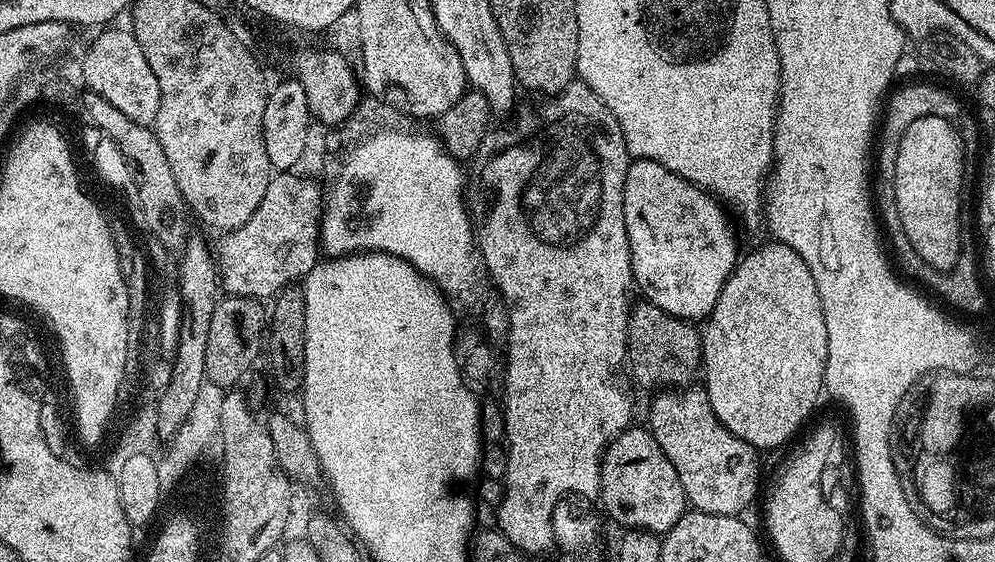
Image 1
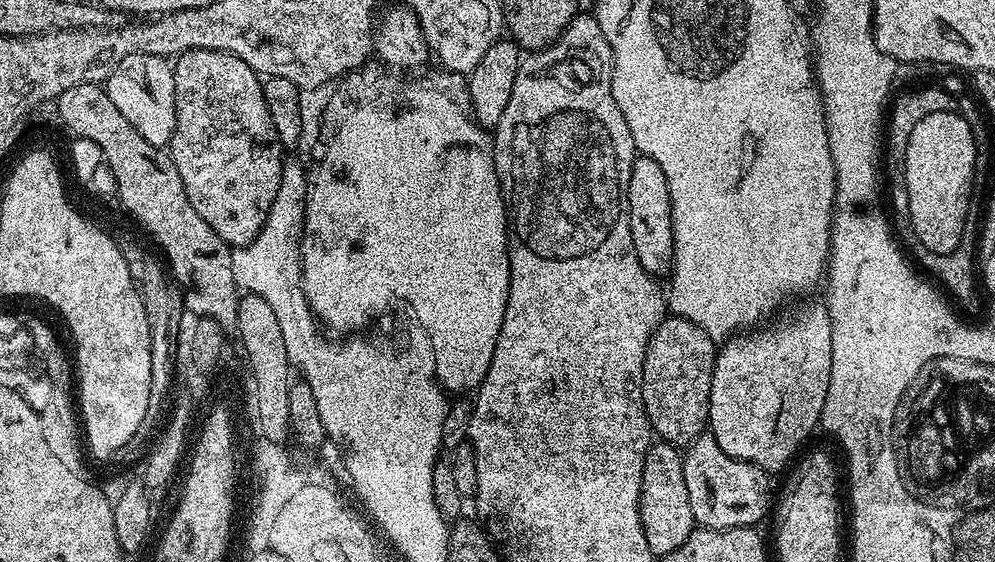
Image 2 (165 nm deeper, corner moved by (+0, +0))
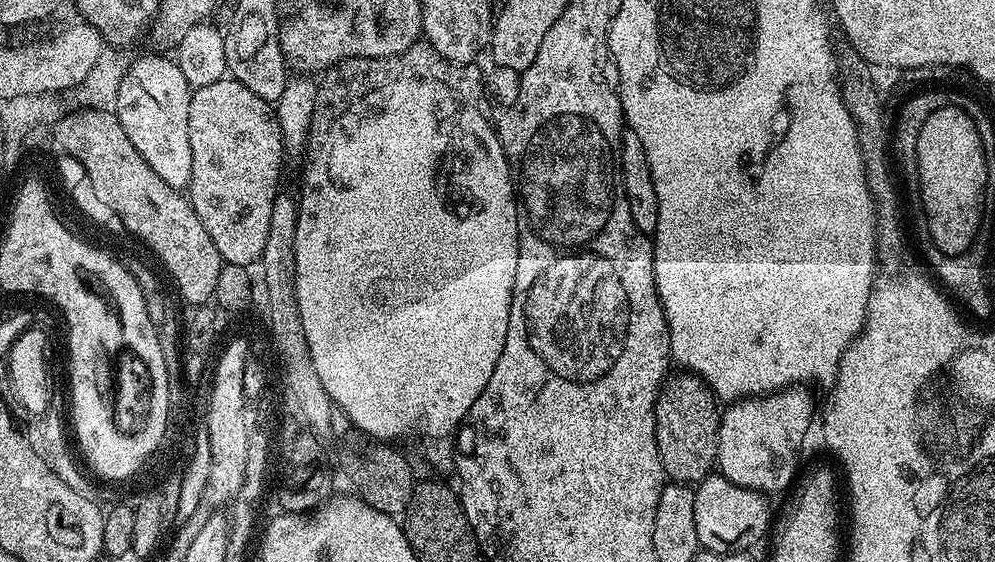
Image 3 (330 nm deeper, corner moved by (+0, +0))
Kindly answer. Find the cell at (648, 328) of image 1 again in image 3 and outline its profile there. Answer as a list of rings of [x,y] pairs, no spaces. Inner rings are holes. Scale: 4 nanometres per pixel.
[[[689,372],[678,374],[665,383],[653,408],[655,440],[665,475],[675,483],[695,486],[716,468],[722,408],[700,377]]]

